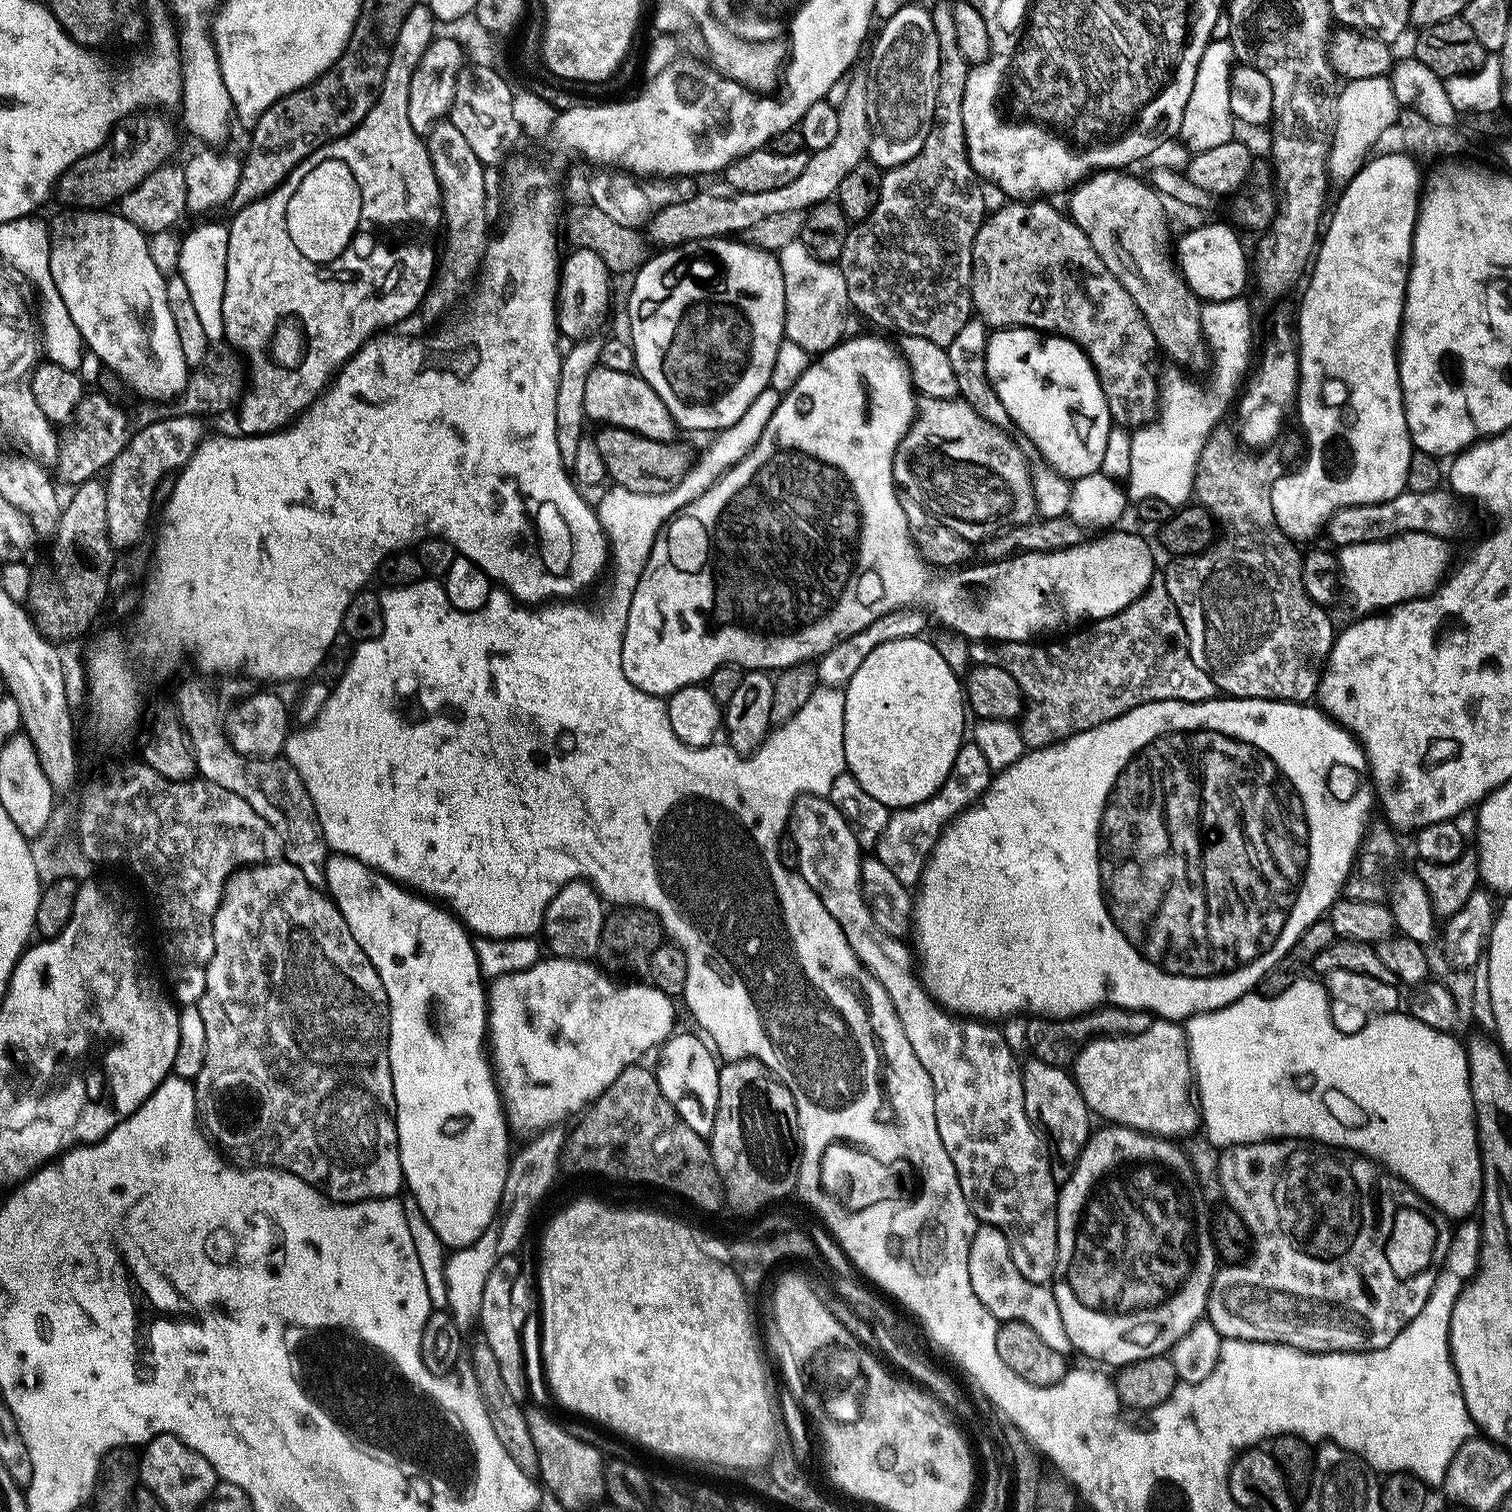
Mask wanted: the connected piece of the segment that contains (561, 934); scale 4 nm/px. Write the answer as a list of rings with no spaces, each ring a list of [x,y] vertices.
[[[572,880],[558,890],[558,894],[548,903],[548,909],[542,921],[542,944],[545,949],[553,952],[553,957],[564,962],[588,962],[599,953],[602,926],[606,915],[602,897],[586,880]]]

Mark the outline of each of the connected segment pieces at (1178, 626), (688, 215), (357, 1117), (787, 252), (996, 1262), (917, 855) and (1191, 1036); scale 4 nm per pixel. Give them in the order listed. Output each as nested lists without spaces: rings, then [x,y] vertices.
[[[1163,575],[1153,576],[1146,591],[1118,614],[1089,623],[1076,631],[1080,630],[1065,644],[1022,640],[1000,643],[985,639],[971,641],[969,658],[973,665],[996,664],[1009,672],[1014,682],[1018,682],[1020,693],[1026,701],[1018,720],[1025,749],[1045,748],[1056,744],[1150,702],[1181,700],[1200,704],[1217,695],[1218,689],[1210,674],[1199,668],[1188,652],[1184,623],[1178,614],[1178,606],[1174,606],[1174,598],[1170,598],[1170,590],[1166,590]]]
[[[863,79],[854,81],[852,88],[850,84],[844,99],[836,109],[838,134],[834,137],[834,142],[830,142],[826,150],[811,153],[806,162],[806,170],[802,170],[802,174],[798,174],[794,182],[786,182],[786,186],[778,186],[778,190],[762,190],[762,194],[731,190],[700,192],[689,200],[666,205],[661,212],[659,209],[647,225],[647,235],[652,235],[660,246],[688,244],[691,240],[728,238],[733,234],[743,234],[750,226],[762,222],[764,218],[771,218],[774,214],[807,213],[815,204],[833,199],[842,178],[846,178],[846,174],[850,174],[850,170],[854,170],[854,166],[858,166],[868,155],[872,135],[866,110],[867,97],[868,86]]]
[[[269,862],[266,864],[241,866],[228,877],[228,880],[224,884],[224,897],[220,900],[220,905],[216,911],[216,917],[212,923],[212,937],[214,938],[214,950],[212,951],[211,958],[208,959],[208,967],[204,969],[204,993],[200,995],[198,1001],[198,1007],[202,1014],[202,1022],[206,1030],[204,1064],[200,1067],[200,1073],[194,1077],[196,1110],[203,1127],[211,1133],[217,1145],[225,1144],[228,1148],[237,1148],[240,1152],[249,1152],[249,1154],[256,1159],[253,1161],[259,1162],[261,1165],[279,1168],[281,1172],[294,1174],[298,1178],[302,1178],[308,1184],[316,1185],[316,1187],[333,1202],[355,1204],[358,1200],[379,1200],[381,1196],[399,1197],[401,1195],[399,1193],[400,1188],[402,1192],[402,1189],[405,1187],[405,1182],[404,1175],[402,1174],[400,1151],[398,1150],[394,1082],[388,1084],[390,1058],[384,1060],[384,1055],[388,1053],[388,1043],[384,1040],[384,1001],[388,999],[388,995],[386,994],[386,986],[382,986],[382,978],[378,978],[378,970],[374,970],[374,966],[370,962],[370,958],[366,958],[362,946],[358,946],[358,942],[354,942],[354,934],[350,934],[350,926],[346,924],[346,918],[342,918],[342,914],[336,909],[335,902],[325,895],[317,885],[311,884],[302,874],[302,870],[293,864],[287,862]]]
[[[795,240],[778,254],[782,282],[786,286],[786,314],[784,335],[790,342],[798,342],[809,354],[829,352],[845,339],[844,316],[850,312],[846,294],[846,278],[832,262],[820,260],[808,247]]]
[[[980,1224],[977,1227],[970,1242],[970,1286],[974,1286],[978,1302],[982,1302],[982,1306],[986,1306],[997,1321],[1017,1320],[1030,1326],[1030,1330],[1034,1330],[1046,1346],[1065,1354],[1073,1351],[1070,1334],[1066,1334],[1066,1326],[1062,1326],[1062,1314],[1058,1314],[1058,1302],[1051,1287],[1030,1282],[1022,1276],[1018,1266],[1014,1266],[1005,1229],[997,1228],[995,1224]]]
[[[971,742],[960,745],[958,758],[954,758],[954,766],[942,782],[940,789],[926,802],[918,802],[909,808],[897,808],[891,813],[886,822],[886,830],[878,838],[874,855],[882,862],[882,866],[889,868],[894,873],[894,878],[912,890],[920,883],[920,875],[928,864],[938,838],[944,829],[964,811],[965,808],[975,804],[980,795],[992,784],[994,770],[990,762],[986,762],[986,754],[978,750],[978,746]]]
[[[1298,978],[1282,994],[1265,996],[1249,994],[1238,998],[1230,1006],[1213,1012],[1203,1012],[1189,1016],[1186,1021],[1188,1034],[1188,1056],[1192,1059],[1194,1082],[1198,1091],[1198,1102],[1202,1115],[1203,1131],[1208,1131],[1208,1140],[1217,1144],[1217,1149],[1231,1148],[1234,1144],[1257,1144],[1263,1140],[1298,1140],[1315,1142],[1332,1150],[1347,1150],[1366,1156],[1380,1165],[1386,1172],[1391,1172],[1405,1184],[1411,1186],[1421,1200],[1447,1216],[1449,1221],[1463,1222],[1473,1215],[1472,1211],[1482,1204],[1484,1191],[1484,1171],[1480,1165],[1480,1141],[1476,1139],[1476,1111],[1470,1094],[1468,1081],[1468,1054],[1463,1043],[1455,1040],[1452,1032],[1434,1030],[1426,1022],[1408,1015],[1407,1011],[1397,1010],[1376,1016],[1362,1026],[1360,1032],[1340,1032],[1332,1021],[1332,1009],[1328,1002],[1328,990],[1316,980]]]

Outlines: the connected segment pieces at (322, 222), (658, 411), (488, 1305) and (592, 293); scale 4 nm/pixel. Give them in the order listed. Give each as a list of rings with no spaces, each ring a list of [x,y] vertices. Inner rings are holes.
[[[417,2],[406,14],[398,31],[396,44],[393,46],[390,66],[386,66],[386,82],[382,82],[382,90],[370,106],[366,118],[353,132],[347,136],[339,136],[336,140],[323,144],[314,154],[307,156],[297,168],[282,181],[269,196],[255,200],[253,204],[239,209],[235,213],[228,230],[228,295],[226,297],[226,340],[235,351],[242,354],[246,361],[246,372],[250,377],[250,387],[245,391],[238,404],[240,412],[239,431],[246,436],[264,436],[268,432],[278,432],[281,428],[291,425],[296,417],[313,404],[317,396],[329,387],[334,373],[343,368],[365,340],[377,335],[381,330],[388,330],[391,324],[404,320],[415,313],[423,302],[423,296],[432,284],[433,275],[437,270],[438,252],[432,249],[432,239],[438,236],[441,227],[441,207],[438,180],[434,176],[430,156],[425,141],[410,126],[407,103],[410,96],[410,78],[414,78],[414,69],[426,46],[434,38],[434,19],[432,12],[424,2]]]
[[[597,367],[586,377],[586,398],[584,415],[589,421],[597,420],[597,425],[610,428],[625,428],[642,434],[651,440],[671,441],[678,429],[672,416],[666,410],[662,398],[636,372],[623,372]]]
[[[515,1255],[500,1256],[486,1278],[486,1287],[482,1289],[482,1306],[478,1317],[478,1328],[484,1331],[483,1343],[490,1346],[498,1362],[498,1370],[506,1381],[506,1386],[514,1398],[524,1402],[529,1399],[527,1370],[524,1369],[523,1338],[521,1336],[521,1313],[516,1313],[516,1279],[521,1278],[521,1261]]]
[[[576,248],[562,264],[560,286],[558,289],[558,307],[556,322],[561,337],[573,336],[573,341],[579,342],[596,334],[608,316],[608,299],[612,292],[608,289],[610,273],[606,262],[594,254],[589,248]]]

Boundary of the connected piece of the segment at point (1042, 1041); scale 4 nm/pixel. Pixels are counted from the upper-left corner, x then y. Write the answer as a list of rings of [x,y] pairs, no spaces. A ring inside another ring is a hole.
[[[1105,1006],[1094,1012],[1086,1012],[1082,1016],[1071,1016],[1069,1020],[1049,1020],[1032,1018],[1028,1024],[1028,1044],[1032,1047],[1031,1055],[1037,1060],[1059,1068],[1071,1065],[1080,1053],[1094,1040],[1102,1040],[1106,1036],[1137,1036],[1154,1023],[1151,1012],[1137,1012],[1134,1008],[1114,1008]]]

